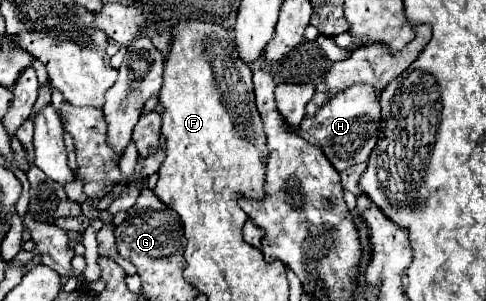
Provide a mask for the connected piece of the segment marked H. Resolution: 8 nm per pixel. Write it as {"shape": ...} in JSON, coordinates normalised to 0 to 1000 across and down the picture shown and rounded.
{"shape":[[[730,279],[714,292],[710,306],[685,319],[648,385],[632,385],[615,432],[628,465],[656,485],[677,538],[689,551],[689,565],[710,565],[718,551],[730,551],[739,538],[755,538],[763,498],[776,478],[780,445],[780,405],[784,405],[784,352],[780,352],[780,312],[772,312],[767,286],[755,279]]]}

